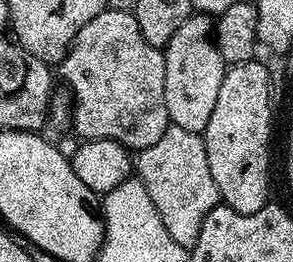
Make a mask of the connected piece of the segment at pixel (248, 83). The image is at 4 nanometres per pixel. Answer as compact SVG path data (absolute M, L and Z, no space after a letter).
M261 60L228 65L213 116L202 132L209 170L222 205L252 214L268 205L267 181L271 178L271 77Z

